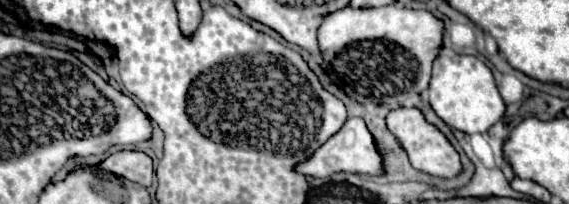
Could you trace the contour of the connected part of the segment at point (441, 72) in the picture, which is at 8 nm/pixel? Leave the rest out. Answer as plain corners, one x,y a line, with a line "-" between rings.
439,55
433,61
429,105
449,127
467,135
485,133
505,113
505,103
497,91
491,69
473,55

